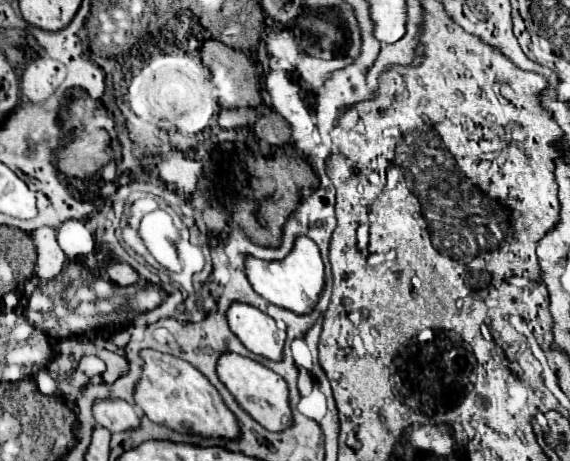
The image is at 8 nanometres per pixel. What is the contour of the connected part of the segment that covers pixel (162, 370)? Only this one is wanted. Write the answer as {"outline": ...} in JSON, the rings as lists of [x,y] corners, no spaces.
{"outline":[[[142,349],[140,359],[144,363],[142,377],[134,387],[134,401],[150,421],[206,437],[238,437],[236,417],[194,365],[154,349]]]}

